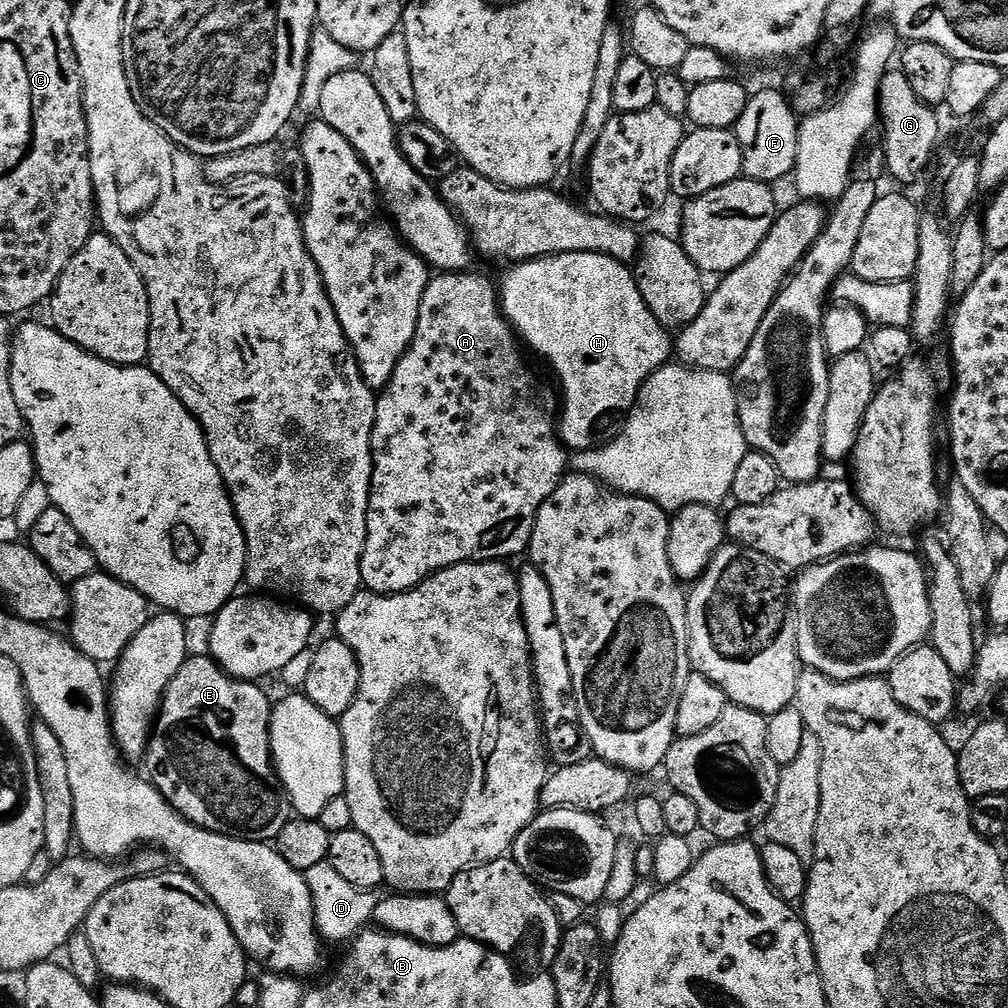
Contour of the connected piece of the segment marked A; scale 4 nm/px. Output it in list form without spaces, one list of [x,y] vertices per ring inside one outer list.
[[[472,270],[445,272],[429,279],[422,294],[414,338],[376,401],[376,421],[372,431],[372,493],[368,495],[368,537],[360,559],[360,582],[367,591],[381,596],[395,596],[397,592],[417,588],[429,576],[444,568],[453,568],[455,564],[504,562],[509,559],[507,556],[527,553],[538,510],[542,502],[554,494],[569,471],[570,456],[560,440],[554,408],[552,412],[543,394],[532,388],[532,372],[524,361],[523,351],[525,349],[516,335],[516,329],[508,323],[498,303],[495,283],[491,284],[484,276],[475,276]]]

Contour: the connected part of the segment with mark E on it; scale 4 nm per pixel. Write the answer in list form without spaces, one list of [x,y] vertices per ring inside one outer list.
[[[189,655],[164,691],[154,731],[148,737],[147,779],[172,803],[174,811],[199,828],[239,840],[275,841],[294,813],[272,762],[273,701],[268,701],[259,683],[234,679],[211,655],[203,655]]]

